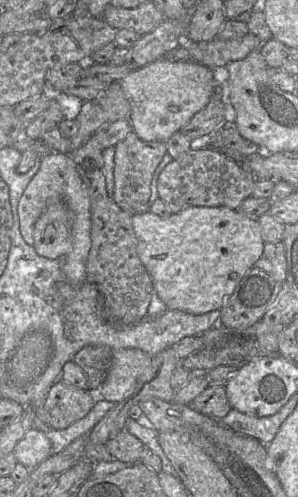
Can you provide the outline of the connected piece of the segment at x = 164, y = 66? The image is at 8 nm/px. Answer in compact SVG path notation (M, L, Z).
M159 59L135 69L119 81L130 105L129 121L144 141L165 142L204 108L216 89L213 69L195 62Z

